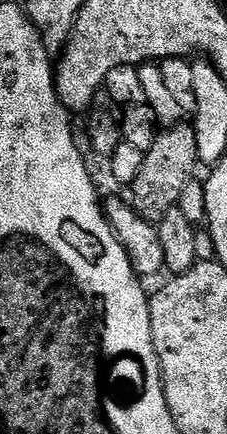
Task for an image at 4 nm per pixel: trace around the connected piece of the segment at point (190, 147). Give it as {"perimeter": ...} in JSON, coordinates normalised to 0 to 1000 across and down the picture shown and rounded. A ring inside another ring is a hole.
{"perimeter":[[[837,286],[775,288],[744,288],[692,306],[670,339],[634,348],[626,387],[590,406],[573,431],[581,482],[621,493],[648,512],[674,516],[700,516],[714,498],[731,498],[749,479],[789,475],[802,433],[819,433],[819,424],[855,415],[859,401],[846,399],[881,373],[872,323],[855,295]]]}

